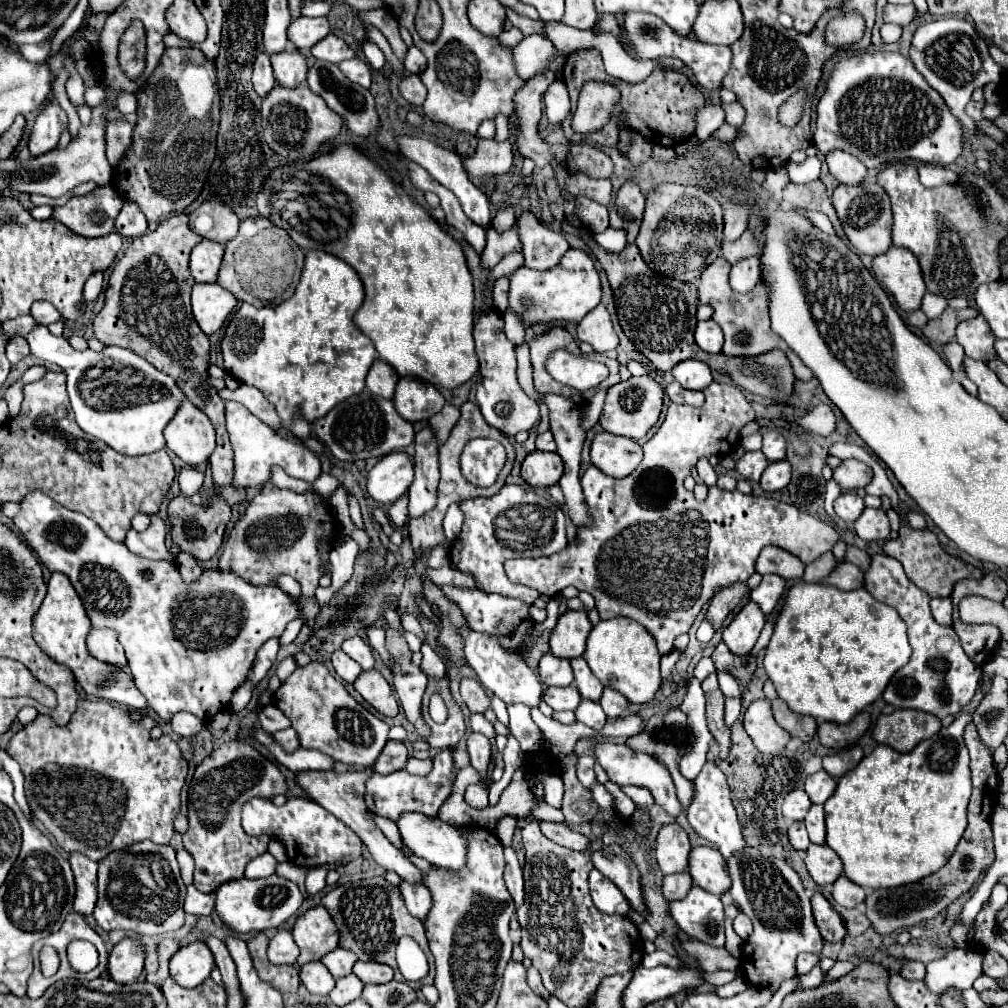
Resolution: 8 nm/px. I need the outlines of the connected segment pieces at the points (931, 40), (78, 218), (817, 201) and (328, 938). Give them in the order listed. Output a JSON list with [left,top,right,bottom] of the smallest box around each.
[[909,17,1005,121],[53,187,123,237],[783,179,843,235],[293,905,339,965]]

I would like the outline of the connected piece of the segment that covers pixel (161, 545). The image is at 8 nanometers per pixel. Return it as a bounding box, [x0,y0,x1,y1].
[125,514,175,563]

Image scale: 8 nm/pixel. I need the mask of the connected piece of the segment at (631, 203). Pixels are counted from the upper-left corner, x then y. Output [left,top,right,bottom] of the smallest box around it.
[609,181,645,241]

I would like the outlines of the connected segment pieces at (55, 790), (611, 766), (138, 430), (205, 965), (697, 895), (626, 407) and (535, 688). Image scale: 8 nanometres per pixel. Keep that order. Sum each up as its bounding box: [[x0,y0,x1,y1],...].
[[7,699,187,861],[595,743,681,817],[27,325,187,457],[169,941,213,987],[669,885,725,947],[599,375,663,439],[459,629,543,707]]

